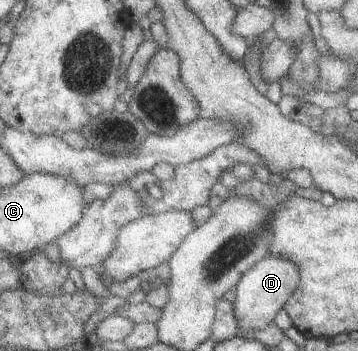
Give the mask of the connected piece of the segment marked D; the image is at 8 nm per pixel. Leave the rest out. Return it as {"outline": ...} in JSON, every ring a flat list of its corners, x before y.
{"outline":[[268,255,246,270,235,285,236,300,233,303,233,314,237,327,249,332,266,329,299,286,299,279,297,265,282,256]]}

